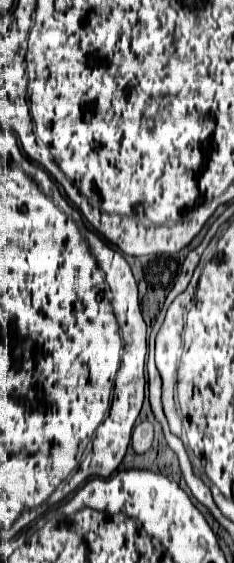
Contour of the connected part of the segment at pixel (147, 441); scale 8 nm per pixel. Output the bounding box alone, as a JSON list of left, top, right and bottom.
[132,421,154,453]

